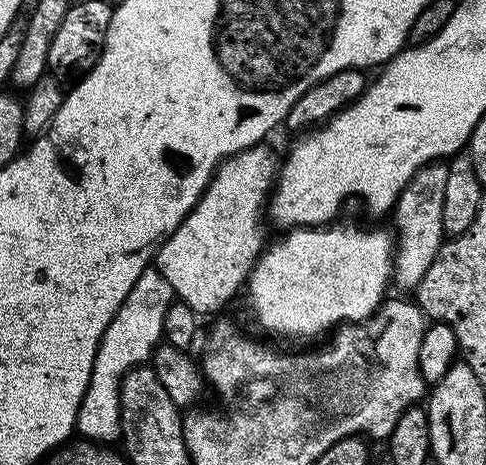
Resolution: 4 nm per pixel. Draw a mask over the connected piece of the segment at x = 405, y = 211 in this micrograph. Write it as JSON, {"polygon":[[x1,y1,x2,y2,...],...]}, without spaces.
{"polygon":[[431,163,412,175,404,191,394,204,392,218,398,228,398,237,393,242,392,281,402,289,417,290,424,271,432,267,436,255,444,244,444,187,448,183,449,164]]}

